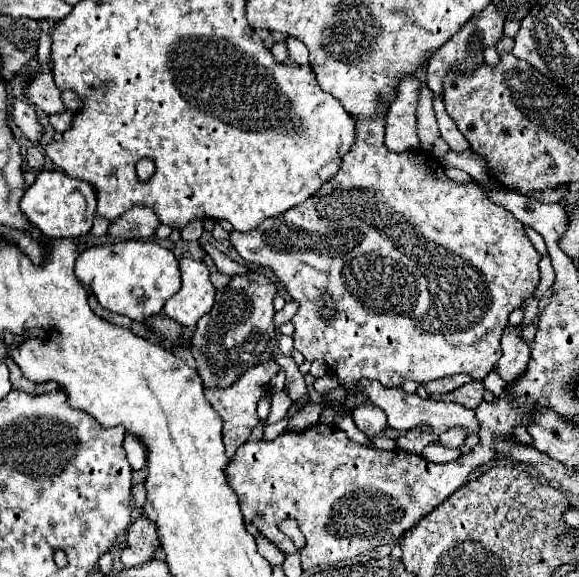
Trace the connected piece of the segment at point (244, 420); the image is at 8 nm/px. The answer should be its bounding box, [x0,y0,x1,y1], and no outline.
[205,360,276,459]

